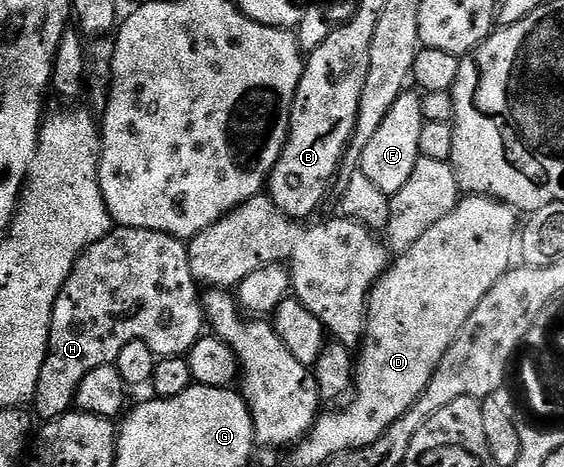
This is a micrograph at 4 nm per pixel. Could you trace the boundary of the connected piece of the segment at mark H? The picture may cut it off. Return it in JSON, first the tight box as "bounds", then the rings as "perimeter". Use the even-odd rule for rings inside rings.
{"bounds":[33,227,204,423],"perimeter":[[[115,227],[105,239],[93,243],[76,259],[69,279],[65,279],[55,300],[47,358],[41,367],[41,375],[37,375],[33,408],[34,416],[39,416],[40,422],[46,423],[72,412],[81,379],[85,379],[89,371],[97,371],[97,367],[113,365],[117,355],[121,355],[121,350],[129,347],[129,343],[143,341],[155,352],[156,358],[186,357],[193,343],[204,336],[201,286],[193,279],[187,246],[188,242],[161,231]]]}

